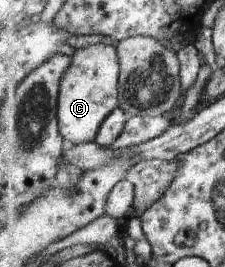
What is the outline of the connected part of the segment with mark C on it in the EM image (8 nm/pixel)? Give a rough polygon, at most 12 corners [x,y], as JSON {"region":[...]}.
{"region":[[99,41],[74,51],[58,122],[73,145],[96,141],[120,107],[120,58]]}

